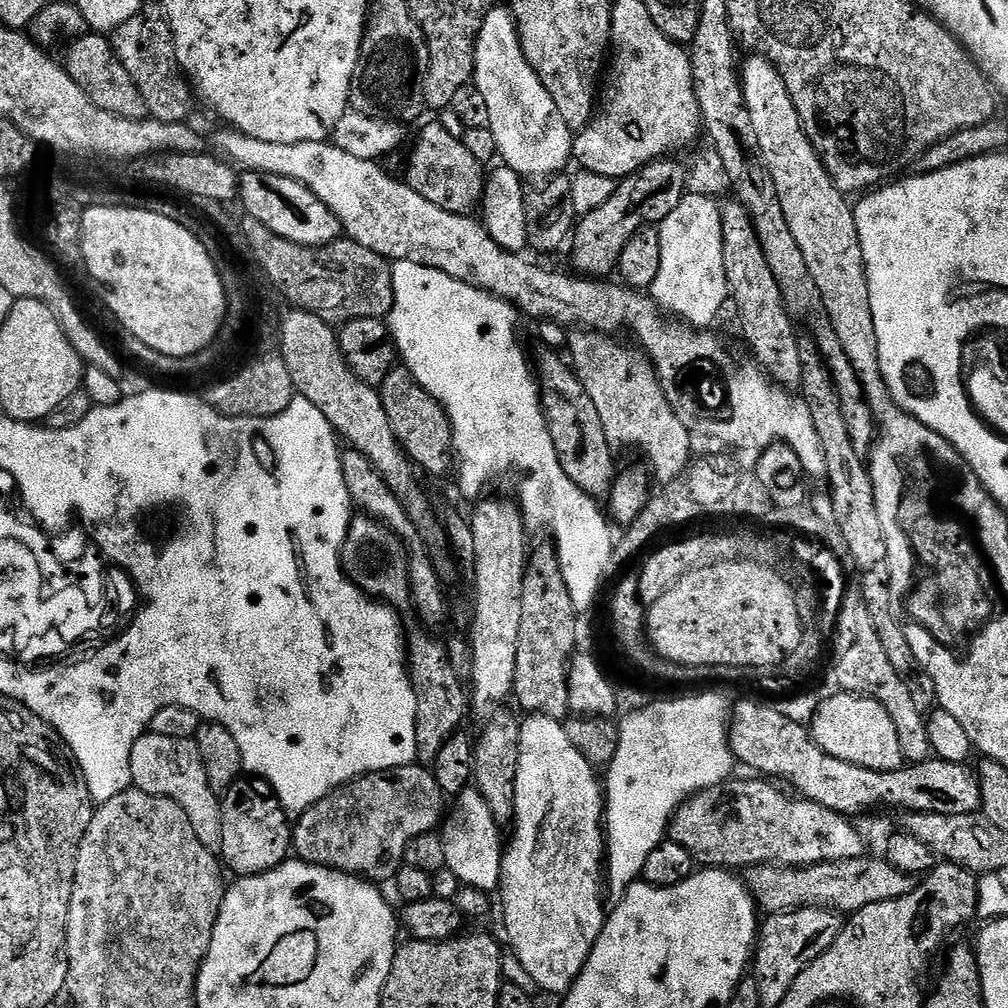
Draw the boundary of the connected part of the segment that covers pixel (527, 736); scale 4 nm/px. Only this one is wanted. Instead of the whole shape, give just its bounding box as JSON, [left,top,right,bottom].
[498,714,606,994]

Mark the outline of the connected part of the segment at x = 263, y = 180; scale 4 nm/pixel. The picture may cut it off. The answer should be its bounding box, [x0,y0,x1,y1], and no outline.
[239,172,341,248]

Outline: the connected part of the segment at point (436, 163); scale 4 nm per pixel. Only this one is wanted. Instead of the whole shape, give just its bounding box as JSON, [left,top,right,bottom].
[404,122,486,216]

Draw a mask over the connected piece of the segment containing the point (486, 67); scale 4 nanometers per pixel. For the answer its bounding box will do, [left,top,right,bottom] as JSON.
[474,6,574,178]

